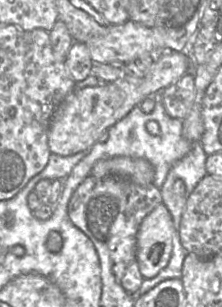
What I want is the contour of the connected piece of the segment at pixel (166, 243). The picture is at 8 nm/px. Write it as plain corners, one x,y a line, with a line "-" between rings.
162,203
142,220
137,235
136,261
145,279
156,277
169,263
174,227

